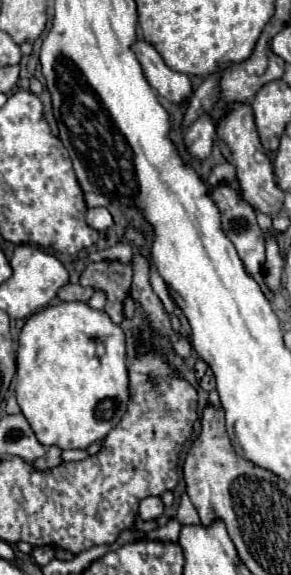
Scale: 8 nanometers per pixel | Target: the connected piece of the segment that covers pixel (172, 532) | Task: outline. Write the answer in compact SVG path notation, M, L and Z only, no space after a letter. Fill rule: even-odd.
M169 520L167 526L159 528L159 530L153 530L149 532L149 540L161 540L161 542L177 542L179 538L179 530L181 530L181 524L177 520Z

